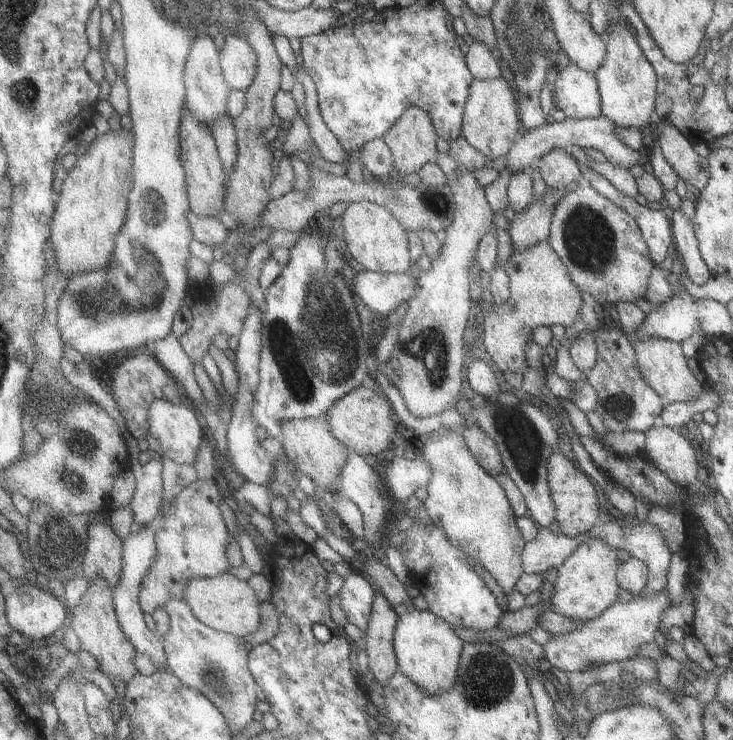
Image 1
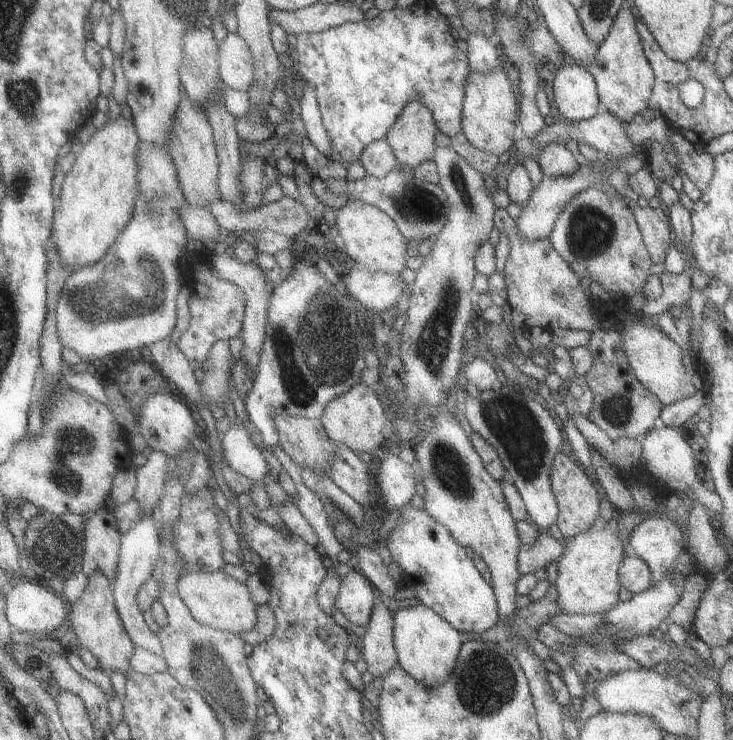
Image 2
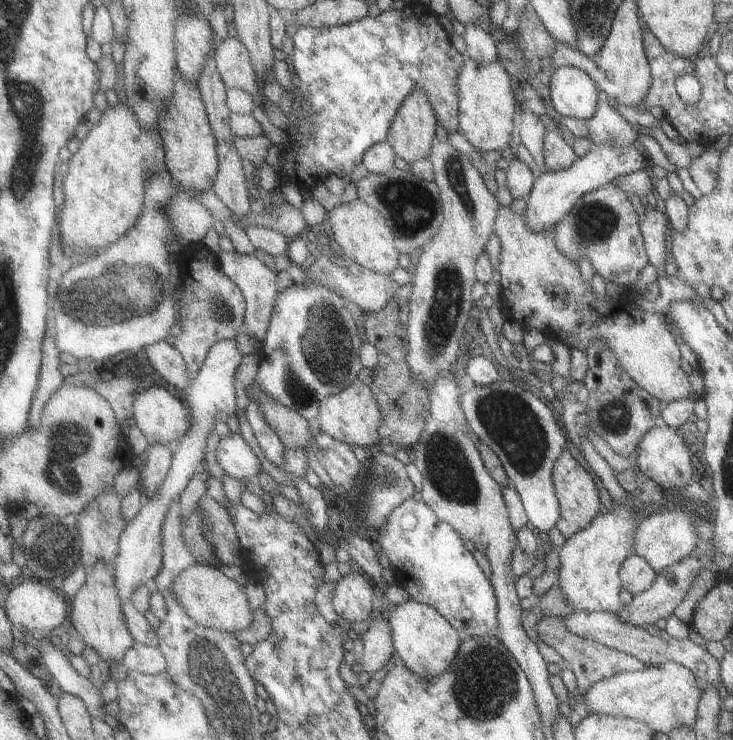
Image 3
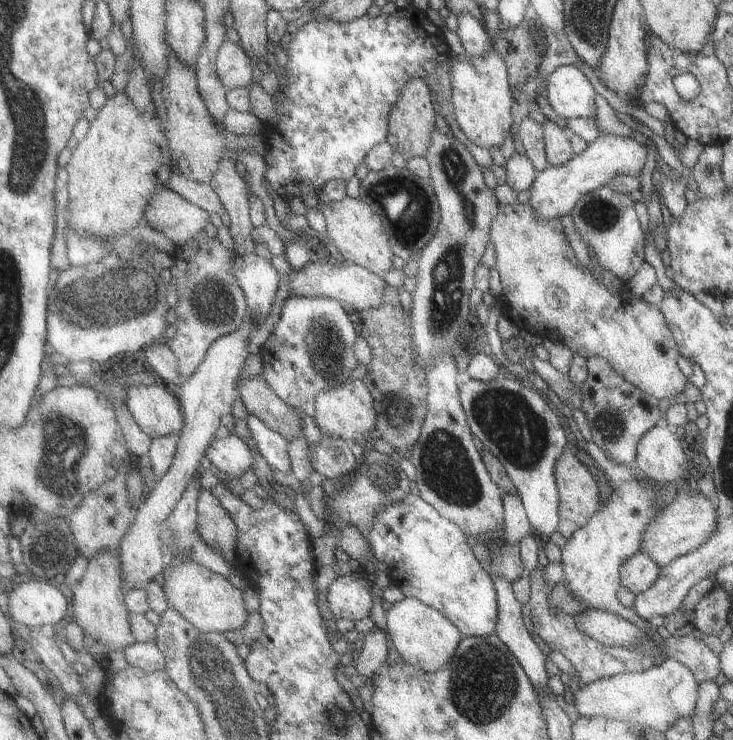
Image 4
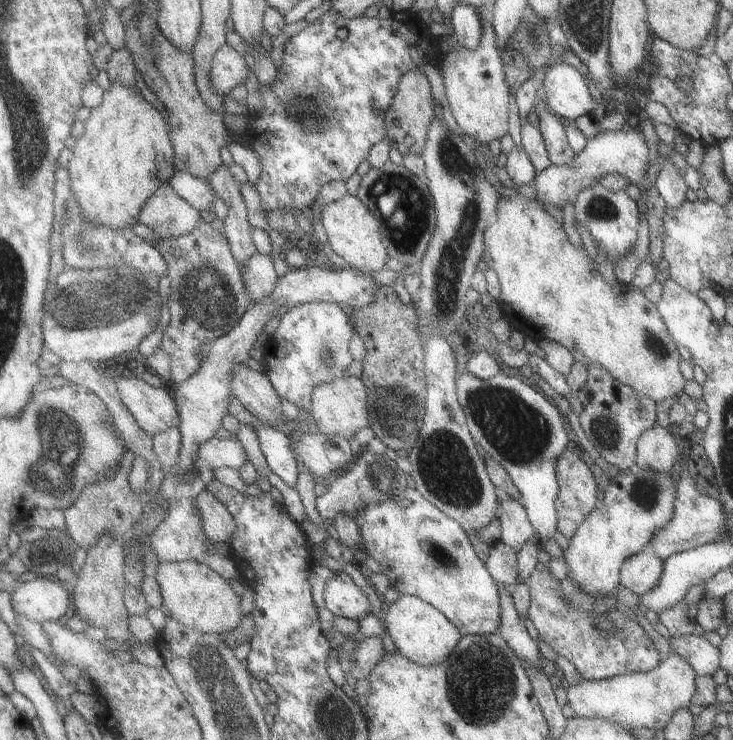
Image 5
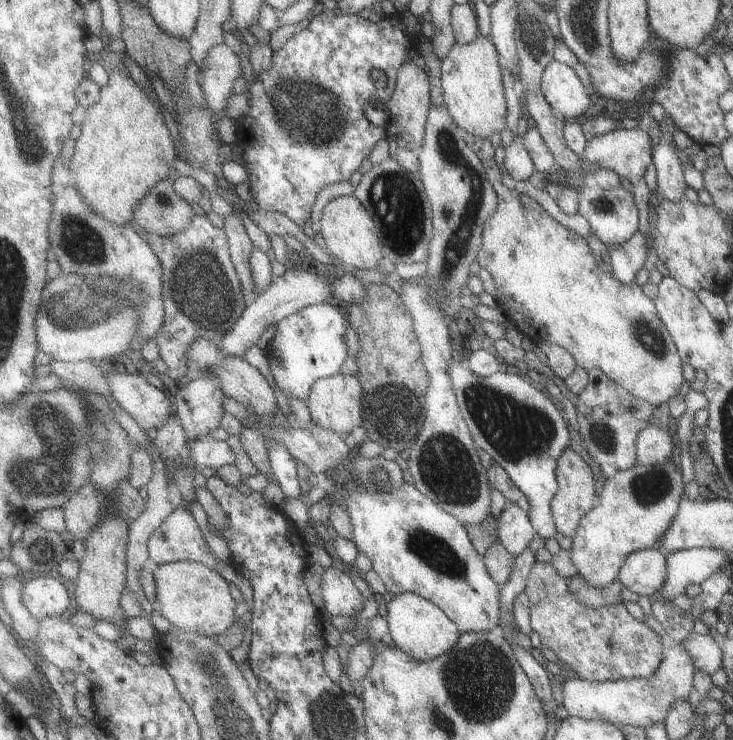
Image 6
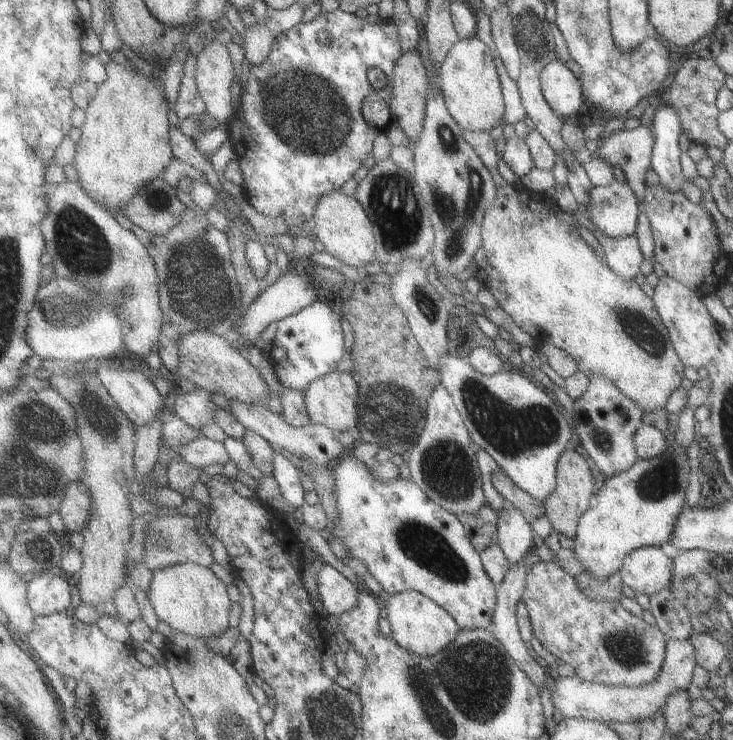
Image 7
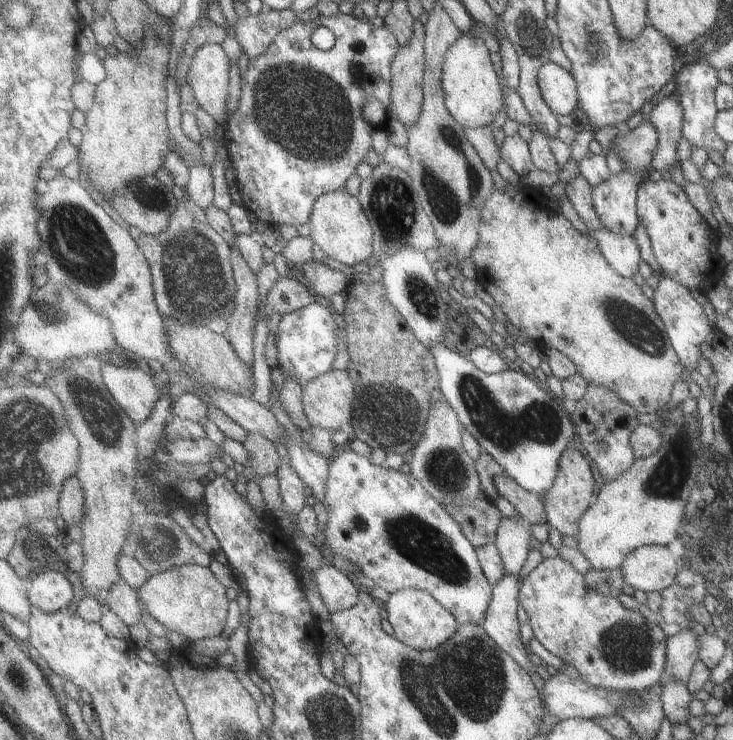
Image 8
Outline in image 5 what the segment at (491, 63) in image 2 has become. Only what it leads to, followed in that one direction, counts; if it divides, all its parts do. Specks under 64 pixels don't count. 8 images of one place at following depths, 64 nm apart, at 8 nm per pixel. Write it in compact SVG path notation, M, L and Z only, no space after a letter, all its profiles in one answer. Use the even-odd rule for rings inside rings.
M456 4L450 14L450 22L454 40L459 46L472 49L480 43L484 26L473 5Z

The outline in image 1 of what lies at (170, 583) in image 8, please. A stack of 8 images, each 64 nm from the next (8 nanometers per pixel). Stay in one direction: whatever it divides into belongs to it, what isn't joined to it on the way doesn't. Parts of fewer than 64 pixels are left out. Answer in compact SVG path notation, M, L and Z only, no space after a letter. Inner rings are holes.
M221 574L216 578L194 578L186 590L186 600L193 607L194 614L216 630L232 633L244 638L262 626L261 599L249 580L237 578L234 574Z

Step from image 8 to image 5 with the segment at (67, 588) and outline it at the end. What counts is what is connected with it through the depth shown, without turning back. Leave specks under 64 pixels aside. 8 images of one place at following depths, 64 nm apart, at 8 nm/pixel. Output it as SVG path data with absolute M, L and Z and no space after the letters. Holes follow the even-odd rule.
M29 576L19 584L16 592L14 592L16 614L21 613L38 623L43 624L45 621L58 621L65 618L70 606L72 606L72 598L70 598L66 586L56 576Z

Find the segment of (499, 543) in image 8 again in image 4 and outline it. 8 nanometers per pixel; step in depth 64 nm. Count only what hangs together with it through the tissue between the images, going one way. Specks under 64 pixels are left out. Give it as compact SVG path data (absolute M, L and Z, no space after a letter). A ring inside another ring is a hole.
M503 494L503 540L518 546L530 534L534 534L529 524L522 502L516 495Z

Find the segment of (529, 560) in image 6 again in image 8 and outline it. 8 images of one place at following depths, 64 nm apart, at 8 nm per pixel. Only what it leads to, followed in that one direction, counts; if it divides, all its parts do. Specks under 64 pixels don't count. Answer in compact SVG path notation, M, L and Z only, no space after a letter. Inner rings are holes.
M505 574L492 589L492 598L486 610L486 618L481 627L496 642L499 648L507 652L526 672L538 672L528 658L525 644L519 634L517 608L518 594L522 588L519 574Z

